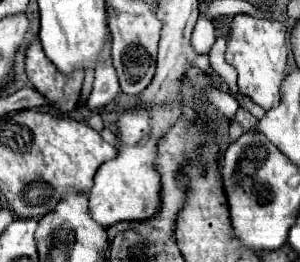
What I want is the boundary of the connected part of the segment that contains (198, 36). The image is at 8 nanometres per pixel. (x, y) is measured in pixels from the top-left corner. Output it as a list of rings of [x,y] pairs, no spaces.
[[[200,17],[194,31],[192,31],[192,49],[200,55],[206,55],[206,53],[210,53],[214,41],[216,41],[214,23],[206,17]]]

